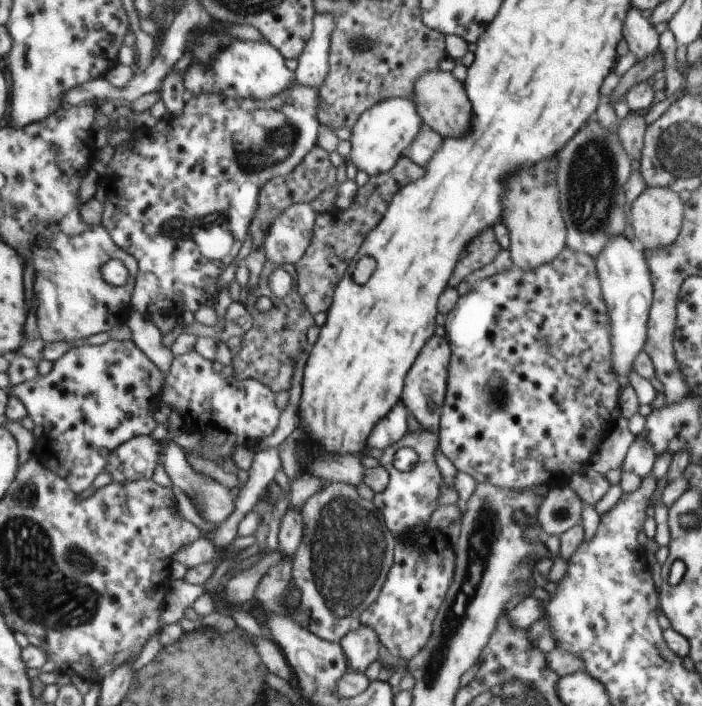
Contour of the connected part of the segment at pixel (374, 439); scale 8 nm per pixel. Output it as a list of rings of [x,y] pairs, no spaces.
[[[404,404],[395,407],[396,410],[392,410],[392,414],[388,414],[388,418],[384,418],[384,422],[371,432],[368,437],[370,448],[384,450],[408,434],[408,410]]]

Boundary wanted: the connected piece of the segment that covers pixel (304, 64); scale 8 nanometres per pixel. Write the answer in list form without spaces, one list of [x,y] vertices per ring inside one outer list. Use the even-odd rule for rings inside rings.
[[[315,14],[314,32],[303,53],[297,58],[296,82],[320,88],[329,71],[330,34],[334,30],[332,14]]]

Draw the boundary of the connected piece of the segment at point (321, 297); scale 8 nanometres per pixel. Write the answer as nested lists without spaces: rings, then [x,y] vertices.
[[[407,156],[396,161],[394,168],[386,173],[370,176],[364,186],[360,186],[348,210],[327,211],[316,218],[315,236],[302,260],[295,264],[298,273],[298,294],[312,315],[327,312],[333,301],[336,285],[344,278],[350,261],[356,256],[366,235],[378,226],[382,213],[400,188],[410,182],[420,180],[426,168],[418,166]]]

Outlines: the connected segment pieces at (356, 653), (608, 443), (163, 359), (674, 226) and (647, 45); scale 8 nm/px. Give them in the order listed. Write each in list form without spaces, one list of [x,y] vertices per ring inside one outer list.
[[[360,624],[357,629],[351,629],[339,642],[347,656],[350,670],[365,672],[366,668],[381,656],[383,650],[378,634]]]
[[[620,418],[614,426],[614,430],[606,436],[606,440],[600,444],[596,454],[592,456],[590,466],[605,475],[610,470],[621,468],[624,458],[628,455],[629,448],[632,446],[635,434],[632,434],[628,424],[629,419]]]
[[[130,312],[130,319],[126,322],[132,332],[131,340],[160,368],[162,376],[168,376],[173,354],[171,348],[166,348],[162,342],[163,332],[154,323],[140,316],[138,312]]]
[[[646,187],[641,192],[632,204],[630,220],[634,235],[642,242],[644,249],[656,250],[674,244],[682,228],[682,208],[684,204],[676,191]]]
[[[632,8],[628,10],[624,25],[624,40],[637,62],[658,52],[658,32],[646,20],[646,15],[640,14],[640,9]]]

